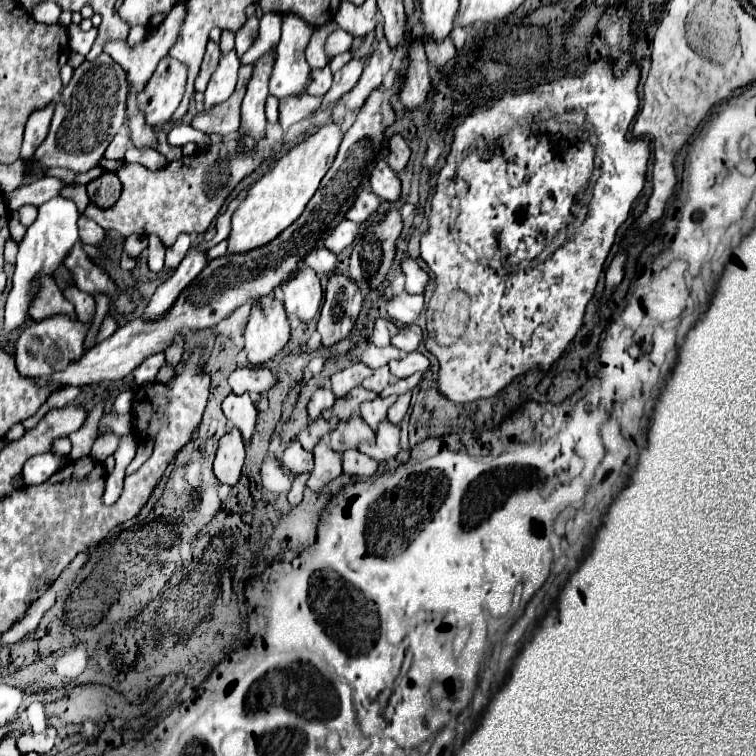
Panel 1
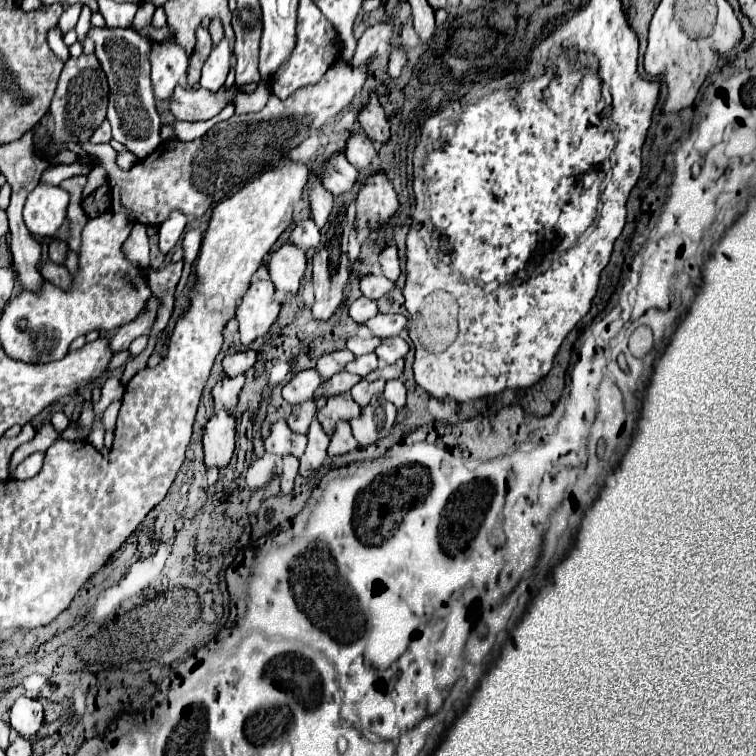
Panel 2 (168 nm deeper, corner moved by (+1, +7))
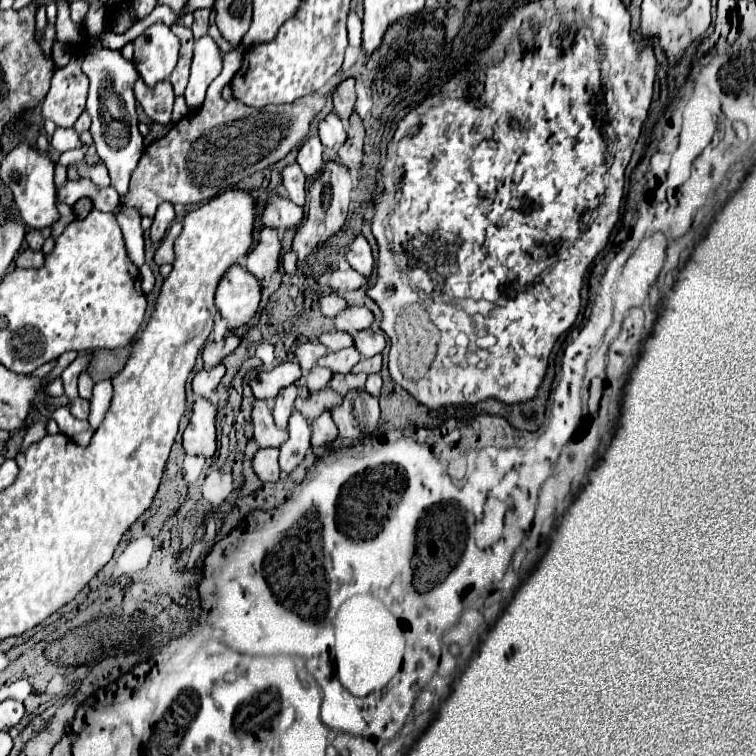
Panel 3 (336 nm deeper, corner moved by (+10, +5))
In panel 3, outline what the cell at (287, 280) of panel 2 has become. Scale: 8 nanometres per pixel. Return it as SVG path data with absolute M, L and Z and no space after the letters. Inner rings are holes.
M261 227L257 245L247 253L247 271L253 273L257 279L261 279L265 273L273 273L279 267L279 235L271 227Z

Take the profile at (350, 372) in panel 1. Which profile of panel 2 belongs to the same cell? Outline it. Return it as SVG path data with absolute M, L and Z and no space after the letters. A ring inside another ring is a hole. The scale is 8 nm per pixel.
M342 349L342 351L334 351L334 353L326 353L318 359L318 365L316 365L316 371L322 375L322 381L328 381L332 375L344 371L344 367L354 361L354 353L348 351L348 349Z

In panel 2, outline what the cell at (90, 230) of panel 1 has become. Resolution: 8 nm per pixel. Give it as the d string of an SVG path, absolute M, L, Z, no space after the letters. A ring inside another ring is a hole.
M100 165L94 166L93 169L87 175L87 183L82 192L82 200L87 198L92 192L94 192L101 184L108 182L108 176L104 168Z

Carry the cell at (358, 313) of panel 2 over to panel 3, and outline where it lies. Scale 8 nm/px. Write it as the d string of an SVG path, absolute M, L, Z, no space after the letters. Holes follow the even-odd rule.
M325 291L325 293L319 293L317 297L319 301L319 307L321 307L321 313L325 317L335 317L341 309L345 309L345 299L339 297L335 291Z

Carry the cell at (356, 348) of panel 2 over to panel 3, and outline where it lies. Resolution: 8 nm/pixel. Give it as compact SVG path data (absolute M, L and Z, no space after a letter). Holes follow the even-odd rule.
M331 331L331 333L321 333L319 341L329 349L329 351L337 351L337 349L345 349L349 345L353 345L353 339L349 333L343 331Z

